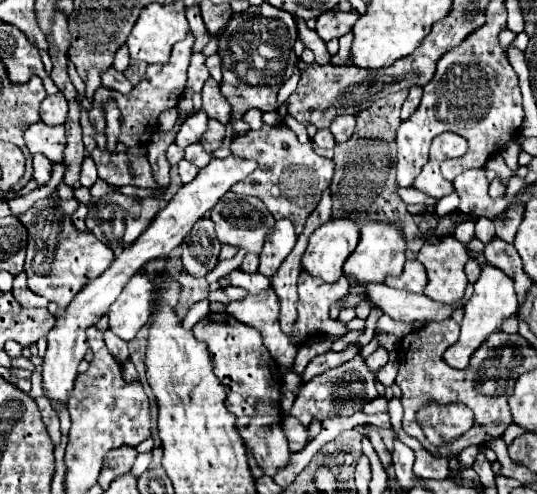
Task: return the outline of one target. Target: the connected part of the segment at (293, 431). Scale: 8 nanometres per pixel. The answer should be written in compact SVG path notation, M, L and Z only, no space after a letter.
M285 418L281 422L281 428L289 440L289 450L291 452L299 452L307 446L309 442L309 434L307 434L307 428L303 424L299 424L299 420L295 418Z

